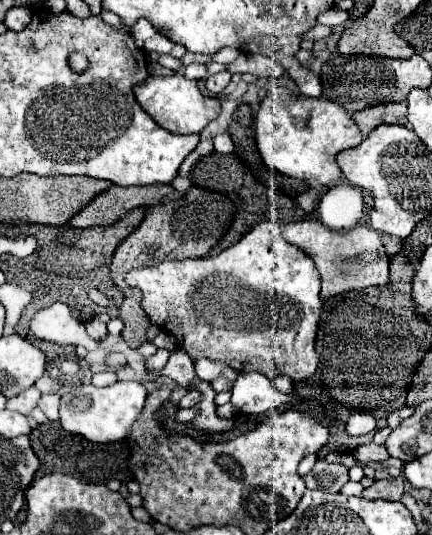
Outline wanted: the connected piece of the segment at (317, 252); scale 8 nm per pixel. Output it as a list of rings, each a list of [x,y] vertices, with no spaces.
[[[306,219],[306,221],[284,225],[282,235],[288,243],[300,247],[314,261],[322,281],[322,291],[320,291],[322,299],[334,297],[346,291],[354,291],[354,289],[388,283],[390,259],[380,241],[380,233],[366,225],[356,225],[354,229],[346,233],[338,233],[338,231],[330,231],[326,225],[322,225],[316,219]]]

